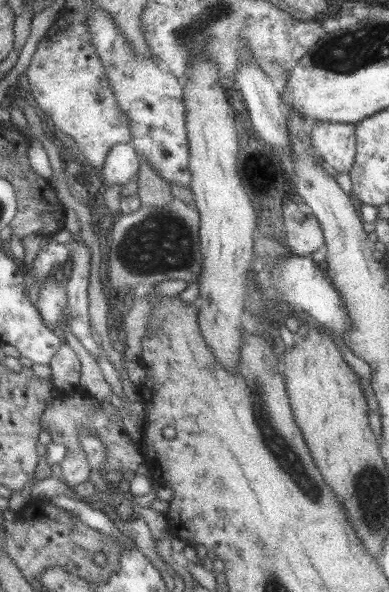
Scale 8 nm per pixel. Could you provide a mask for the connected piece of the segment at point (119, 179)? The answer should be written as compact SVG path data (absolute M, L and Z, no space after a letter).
M117 143L109 151L99 175L103 176L104 188L123 186L138 174L139 168L140 160L134 147L130 143Z

